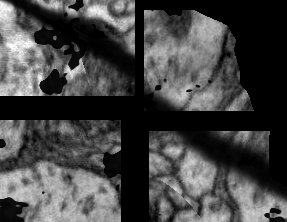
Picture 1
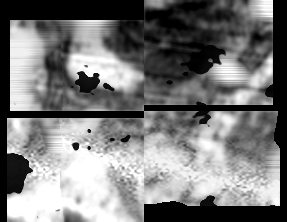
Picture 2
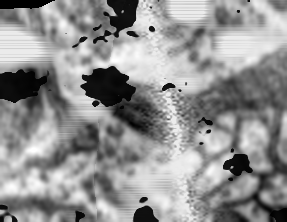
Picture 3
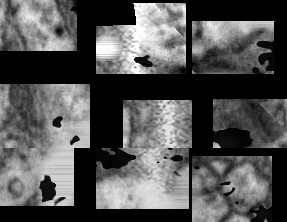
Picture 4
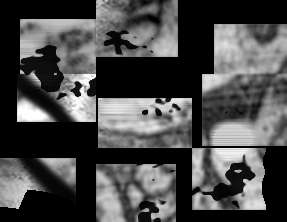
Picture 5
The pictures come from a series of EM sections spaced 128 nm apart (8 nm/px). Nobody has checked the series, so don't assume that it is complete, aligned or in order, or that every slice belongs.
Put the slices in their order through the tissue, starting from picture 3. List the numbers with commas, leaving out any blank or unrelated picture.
3, 5, 1, 4, 2

